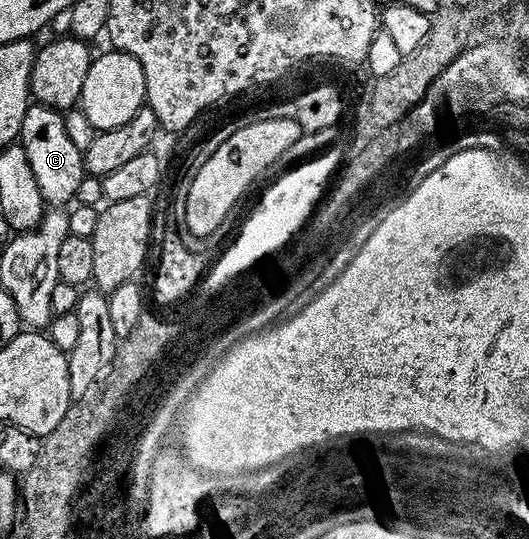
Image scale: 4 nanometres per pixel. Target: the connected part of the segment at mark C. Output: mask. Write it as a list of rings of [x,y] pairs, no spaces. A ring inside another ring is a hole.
[[[30,103],[27,114],[23,114],[19,143],[27,154],[27,160],[31,162],[35,182],[39,182],[39,190],[43,194],[46,205],[68,205],[76,197],[80,183],[83,182],[87,173],[83,152],[75,146],[74,142],[71,142],[71,137],[67,134],[64,115],[58,109],[46,104]]]

